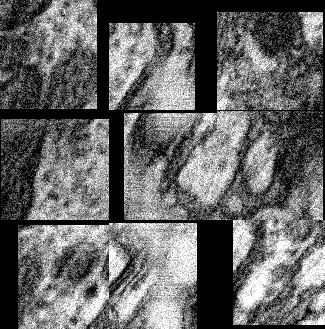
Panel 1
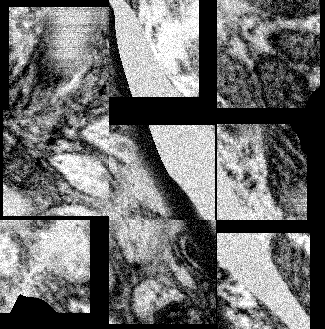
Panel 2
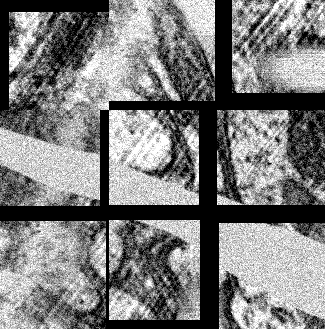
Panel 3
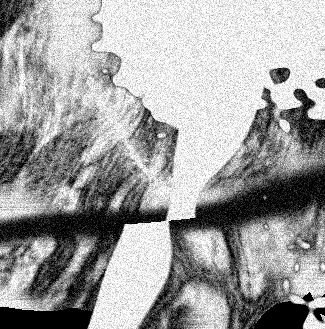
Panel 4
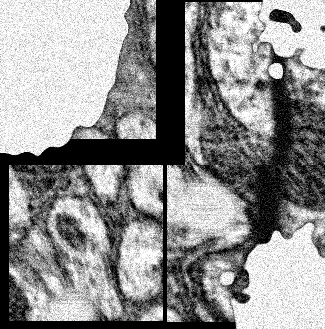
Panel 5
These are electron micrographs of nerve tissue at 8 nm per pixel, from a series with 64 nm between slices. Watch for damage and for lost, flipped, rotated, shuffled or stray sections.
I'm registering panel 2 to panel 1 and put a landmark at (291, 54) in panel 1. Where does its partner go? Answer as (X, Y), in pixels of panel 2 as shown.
(32, 81)

